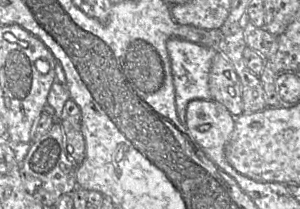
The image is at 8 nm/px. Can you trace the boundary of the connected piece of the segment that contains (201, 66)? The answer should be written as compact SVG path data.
M171 38L167 41L177 114L185 126L186 108L191 100L212 100L209 74L217 51L199 44Z

